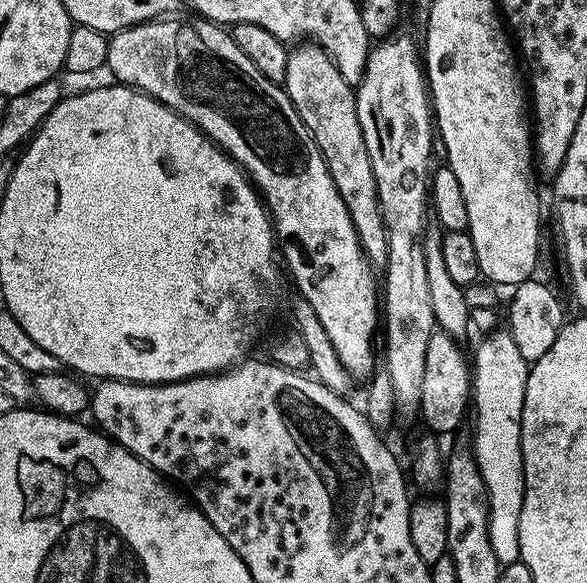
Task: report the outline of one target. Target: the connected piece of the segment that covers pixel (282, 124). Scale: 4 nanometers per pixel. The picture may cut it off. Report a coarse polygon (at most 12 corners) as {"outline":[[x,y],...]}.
{"outline":[[156,18],[107,70],[249,176],[345,373],[379,282],[278,83],[224,25]]}

